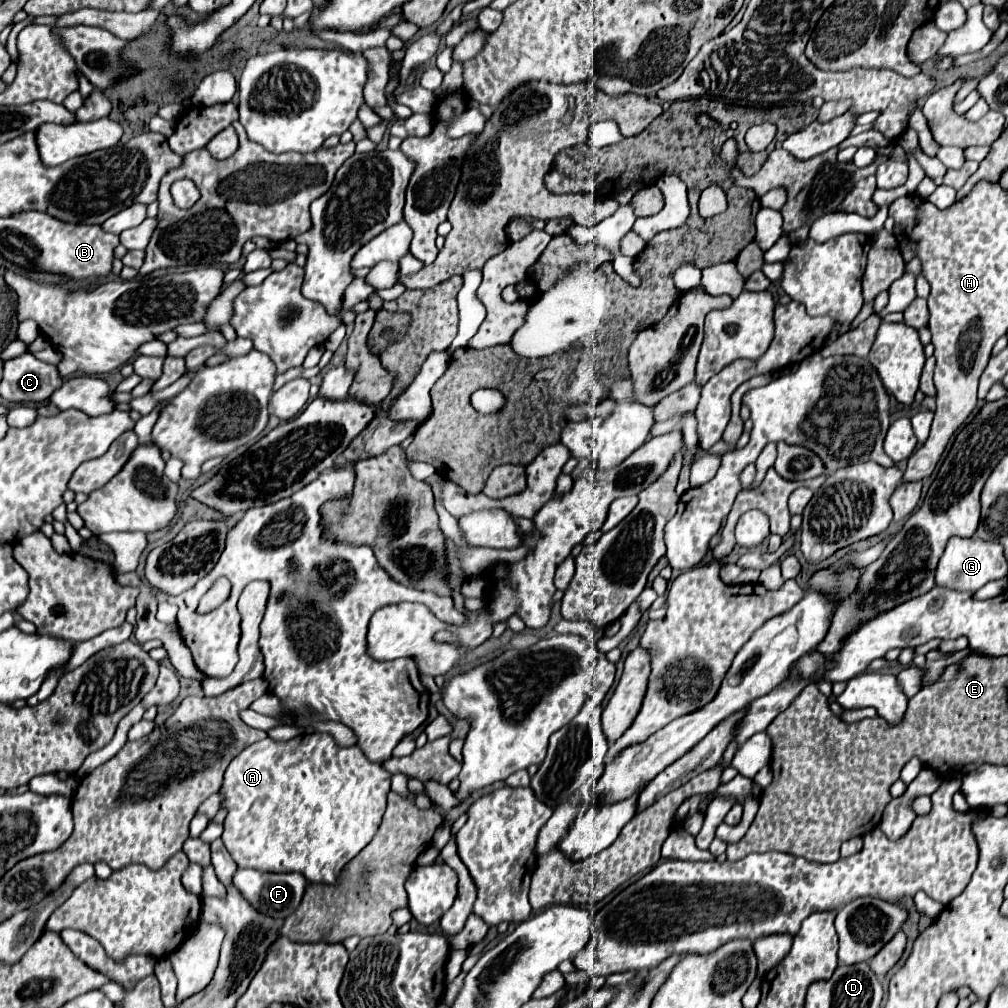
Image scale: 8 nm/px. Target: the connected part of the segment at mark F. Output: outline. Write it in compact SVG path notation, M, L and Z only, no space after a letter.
M237 869L235 887L265 915L285 919L291 915L305 893L307 879L299 873L261 873L255 869Z

